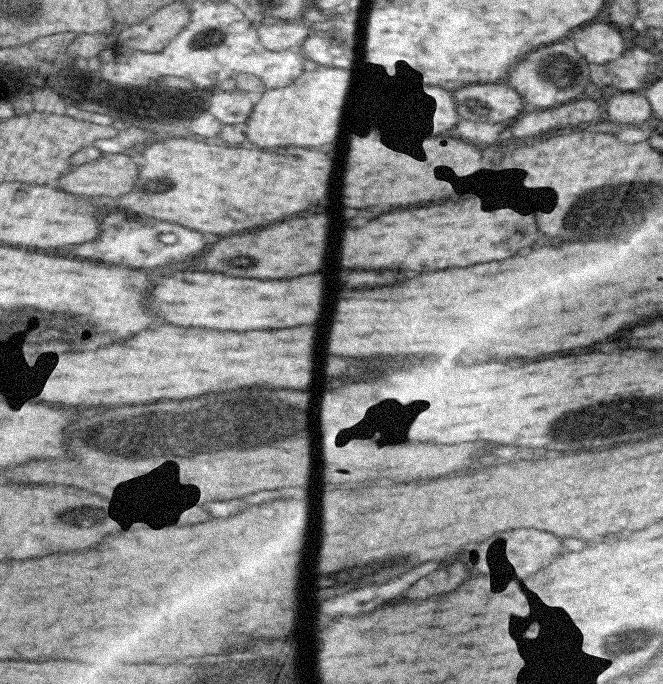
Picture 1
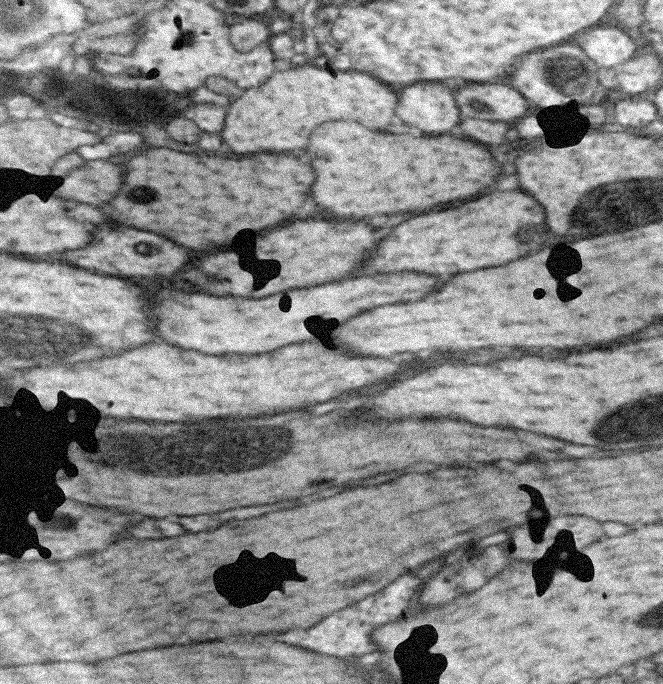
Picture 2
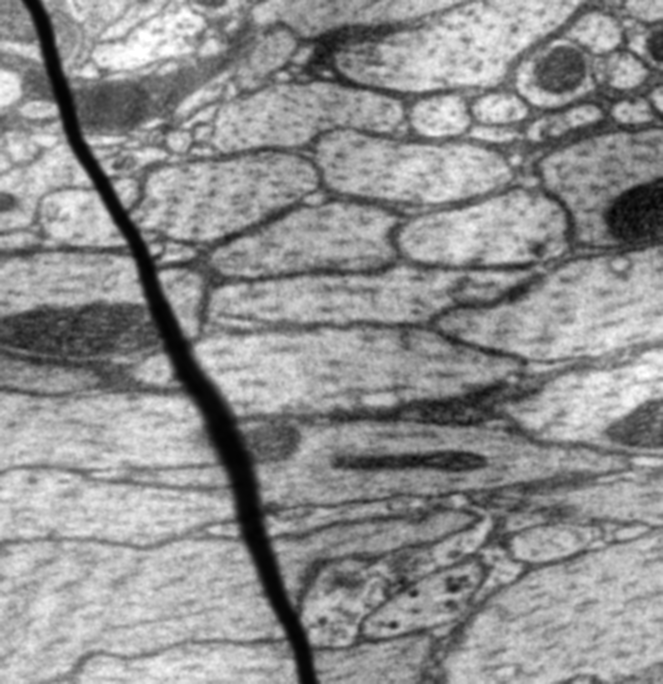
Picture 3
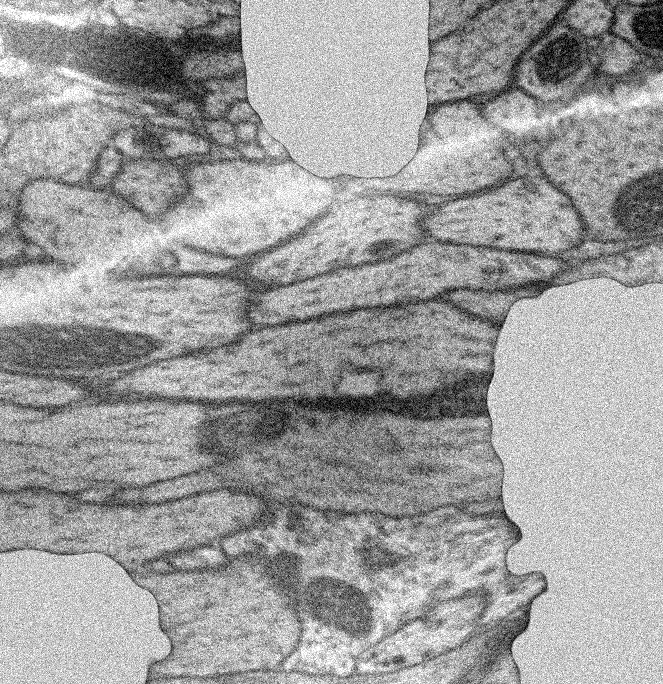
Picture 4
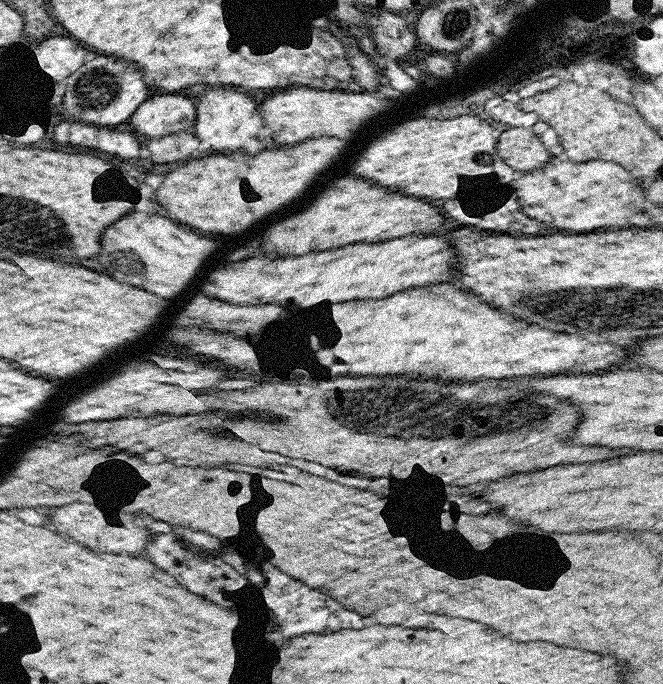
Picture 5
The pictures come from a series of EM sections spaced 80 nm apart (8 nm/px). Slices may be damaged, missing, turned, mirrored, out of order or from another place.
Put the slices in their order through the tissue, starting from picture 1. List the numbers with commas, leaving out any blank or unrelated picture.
1, 2, 5, 3, 4

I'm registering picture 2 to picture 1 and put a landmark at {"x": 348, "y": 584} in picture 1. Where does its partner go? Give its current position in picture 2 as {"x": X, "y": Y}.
{"x": 383, "y": 582}

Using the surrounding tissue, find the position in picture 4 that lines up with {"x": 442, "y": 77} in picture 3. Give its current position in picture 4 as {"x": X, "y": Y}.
{"x": 451, "y": 89}

